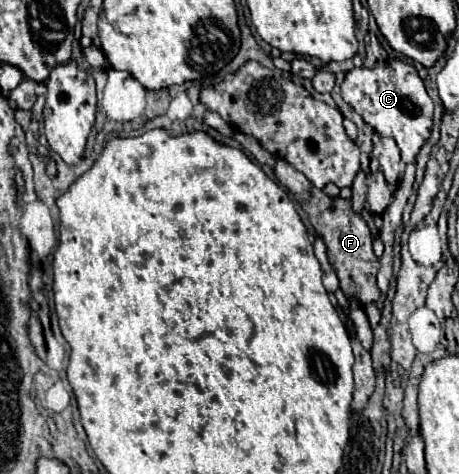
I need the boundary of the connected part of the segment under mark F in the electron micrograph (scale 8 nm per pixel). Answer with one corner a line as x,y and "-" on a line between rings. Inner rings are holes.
281,158
275,164
275,176
279,178
281,184
285,184
295,194
295,198
303,204
303,210
309,214
313,228
317,230
319,236
323,236
323,240
327,244
329,262
339,276
341,290
345,292
345,296
347,298
353,296
361,304
379,300
379,290
377,290
377,280
375,280
377,270
379,270
379,258
375,256
373,246
371,246
371,230
369,230
367,222
363,220
363,216
353,210
351,200
341,198
341,196
337,196
337,198
327,196
323,190
315,188
305,178
305,174
295,170
293,166
289,166
289,162
285,162

